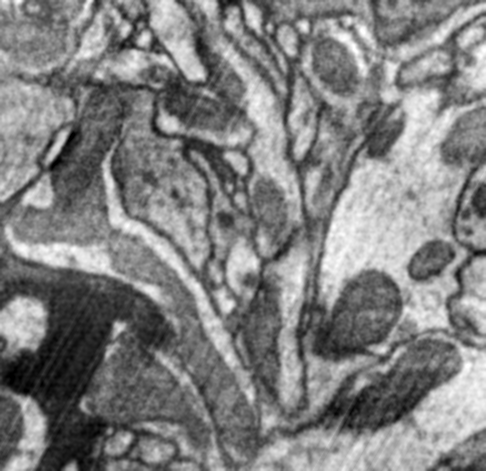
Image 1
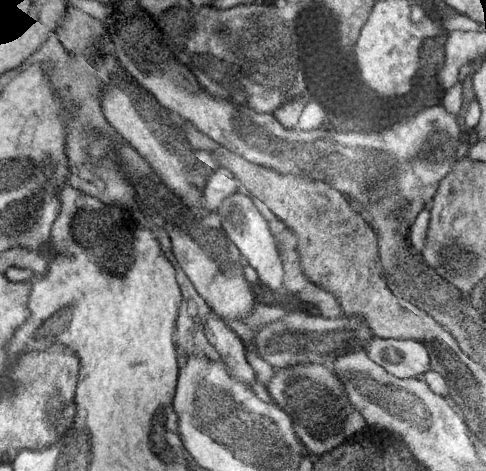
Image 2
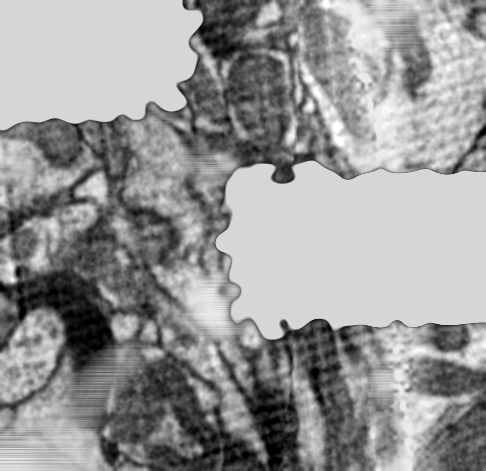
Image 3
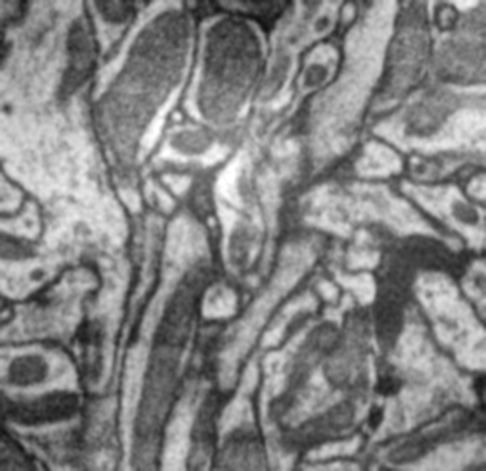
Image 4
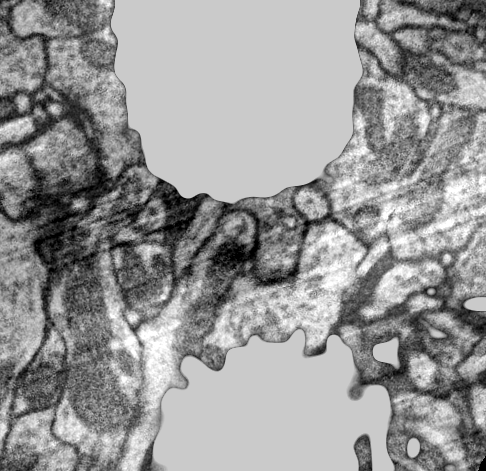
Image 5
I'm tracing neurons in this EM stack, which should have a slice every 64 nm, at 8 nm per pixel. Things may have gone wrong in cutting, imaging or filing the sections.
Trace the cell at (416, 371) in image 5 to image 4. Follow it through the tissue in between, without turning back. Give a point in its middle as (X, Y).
(444, 202)

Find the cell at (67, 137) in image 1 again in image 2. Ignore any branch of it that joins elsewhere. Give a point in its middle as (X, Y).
(414, 236)

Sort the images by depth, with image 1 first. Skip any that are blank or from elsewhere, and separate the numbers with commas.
1, 2, 3, 4, 5

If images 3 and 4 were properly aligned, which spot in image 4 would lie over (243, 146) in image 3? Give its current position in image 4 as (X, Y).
(243, 115)

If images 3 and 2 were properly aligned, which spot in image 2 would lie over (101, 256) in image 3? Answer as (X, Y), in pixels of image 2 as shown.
(365, 173)

